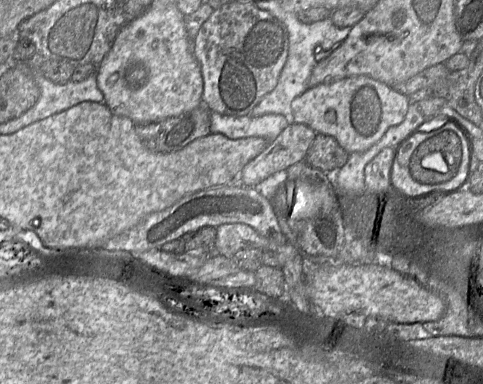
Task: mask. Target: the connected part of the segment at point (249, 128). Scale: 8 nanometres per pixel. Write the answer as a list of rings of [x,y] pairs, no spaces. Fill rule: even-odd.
[[[210,112],[209,119],[211,134],[222,134],[229,139],[261,137],[267,142],[276,139],[290,123],[294,123],[278,114],[251,117],[250,115],[227,116]]]

